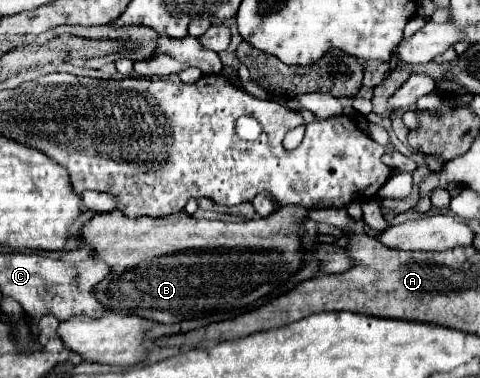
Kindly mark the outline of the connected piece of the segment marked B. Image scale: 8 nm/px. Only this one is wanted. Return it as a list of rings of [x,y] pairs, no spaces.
[[[120,210],[96,214],[82,230],[82,238],[86,246],[92,246],[98,252],[98,258],[110,266],[110,278],[106,276],[96,288],[96,298],[104,304],[104,308],[136,314],[156,322],[182,322],[192,318],[208,318],[208,316],[228,316],[234,318],[238,314],[246,314],[256,306],[272,302],[280,298],[284,292],[290,292],[300,282],[306,282],[318,274],[322,274],[316,256],[308,256],[302,248],[302,232],[298,220],[288,220],[290,224],[280,228],[276,234],[258,236],[252,230],[252,222],[218,222],[218,220],[198,220],[194,216],[186,216],[186,212],[170,214],[166,218],[150,218],[138,216],[130,218]]]

